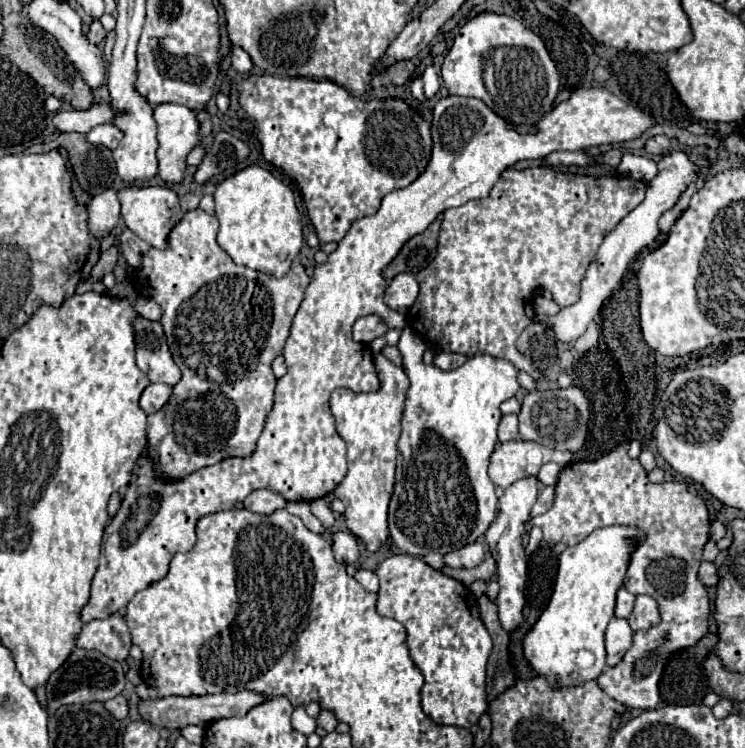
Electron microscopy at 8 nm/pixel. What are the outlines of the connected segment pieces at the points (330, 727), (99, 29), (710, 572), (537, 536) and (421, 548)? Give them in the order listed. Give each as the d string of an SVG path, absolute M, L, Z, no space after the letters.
M322 711L320 715L318 715L318 725L320 727L324 727L326 731L334 731L336 729L336 725L338 725L338 721L336 721L336 717L332 715L332 711Z
M96 19L96 21L90 25L88 39L90 39L94 45L98 45L98 43L102 43L102 41L104 41L104 37L106 37L106 31L104 31L104 27L100 25L100 21Z
M702 561L700 565L700 581L708 587L716 587L718 585L718 571L714 567L714 563L710 561Z
M533 527L529 531L529 543L525 547L525 553L529 557L539 546L543 539L542 530L538 527Z
M404 327L398 349L410 379L406 393L398 451L404 457L404 479L396 483L388 529L392 543L414 557L448 553L478 541L496 517L498 497L488 477L496 429L502 419L500 403L520 391L518 369L492 355L474 355L454 371L440 371L422 361L429 343L414 329Z

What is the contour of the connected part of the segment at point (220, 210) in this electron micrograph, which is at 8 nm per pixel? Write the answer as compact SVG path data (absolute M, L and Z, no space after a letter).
M250 165L220 181L214 191L216 217L220 221L218 245L236 265L284 277L302 249L302 223L294 203L293 189L270 171Z

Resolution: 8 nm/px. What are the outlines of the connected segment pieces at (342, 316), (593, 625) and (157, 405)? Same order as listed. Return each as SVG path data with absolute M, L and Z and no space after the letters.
M576 89L572 97L560 105L556 105L540 123L536 135L518 135L512 127L504 123L498 115L494 115L484 101L472 97L456 97L450 95L440 99L434 107L432 119L432 157L426 171L412 181L404 189L396 189L382 199L380 209L352 223L346 237L338 243L338 249L328 257L326 265L316 265L314 277L306 289L304 301L294 317L290 337L284 347L284 359L288 373L278 379L274 393L274 407L266 419L264 431L258 439L254 453L248 459L224 459L212 467L204 467L188 475L188 479L160 483L156 481L156 471L150 459L144 455L138 461L138 477L128 485L122 507L110 525L104 529L99 558L98 571L92 581L90 601L80 611L82 623L90 623L94 619L106 619L112 613L124 609L130 599L146 589L150 583L160 581L168 573L168 563L174 553L190 551L196 543L194 527L202 515L232 509L236 501L244 501L256 489L272 489L284 495L286 501L314 501L330 491L344 479L346 475L346 445L336 433L334 417L330 413L330 393L334 389L350 389L354 393L368 393L378 389L378 377L372 363L372 353L362 353L362 345L352 341L352 325L358 317L378 315L384 321L406 321L406 315L390 309L384 303L386 281L382 277L382 269L398 255L402 245L414 235L426 231L430 223L446 209L460 207L466 201L482 199L490 193L496 179L522 159L542 159L554 151L578 151L598 145L612 145L622 141L638 139L646 129L654 125L654 119L612 95L606 89Z
M604 527L560 555L556 587L548 607L524 637L524 655L552 687L584 685L606 669L604 631L614 617L616 593L624 587L632 553L646 539L638 527Z
M152 383L144 389L142 397L140 397L140 407L146 411L146 413L152 413L152 411L158 411L162 409L168 399L172 395L172 387L164 385L164 383Z

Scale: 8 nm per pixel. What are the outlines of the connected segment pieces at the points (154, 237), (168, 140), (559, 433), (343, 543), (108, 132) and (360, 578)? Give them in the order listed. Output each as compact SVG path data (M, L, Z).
M128 185L128 187L122 187L118 191L118 201L122 205L122 217L124 217L126 227L156 249L166 247L166 237L168 237L170 229L184 215L180 205L178 205L178 195L170 187L162 187L162 185L152 185L152 187Z
M162 103L154 109L154 119L158 123L158 175L166 183L178 183L182 181L184 169L186 169L186 155L200 143L200 119L198 109L190 109L184 105L174 103Z
M578 387L554 389L554 391L530 391L524 397L520 419L520 437L524 441L536 441L556 451L578 453L588 435L588 417L590 403Z
M334 533L334 545L332 545L334 557L342 563L354 563L360 557L360 545L358 539L352 533Z
M104 123L104 125L96 125L92 131L86 133L86 141L92 145L104 145L108 149L116 149L120 143L122 135L118 131L118 127L112 127L112 123Z
M358 569L356 571L356 575L354 575L354 579L364 587L364 589L368 589L368 591L378 591L378 577L376 577L376 573L374 571L366 571L366 569Z

